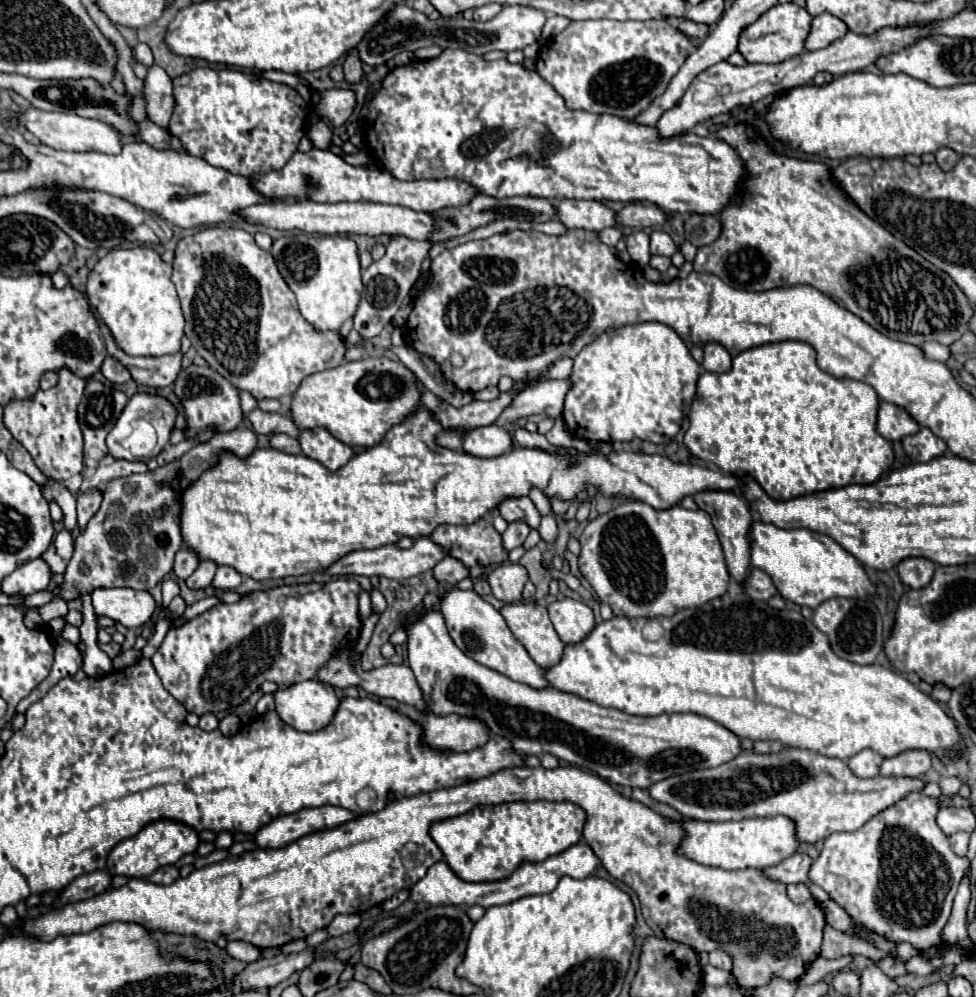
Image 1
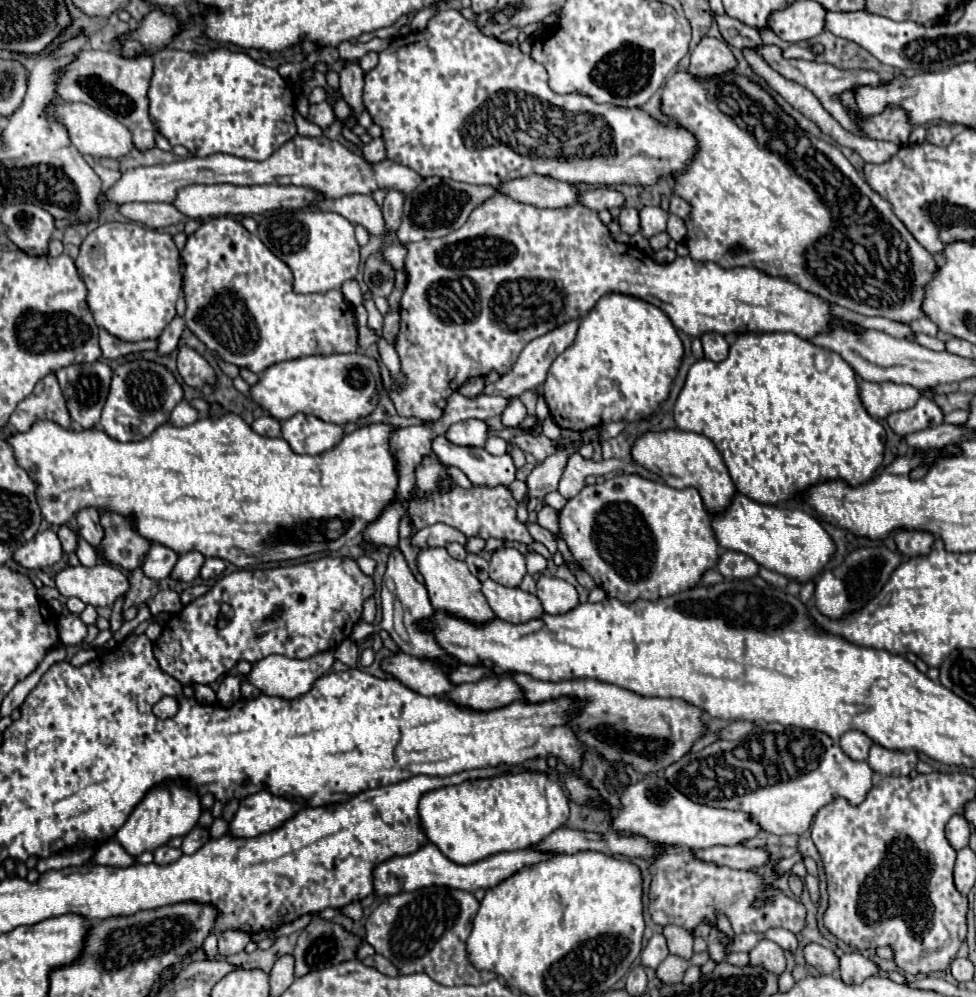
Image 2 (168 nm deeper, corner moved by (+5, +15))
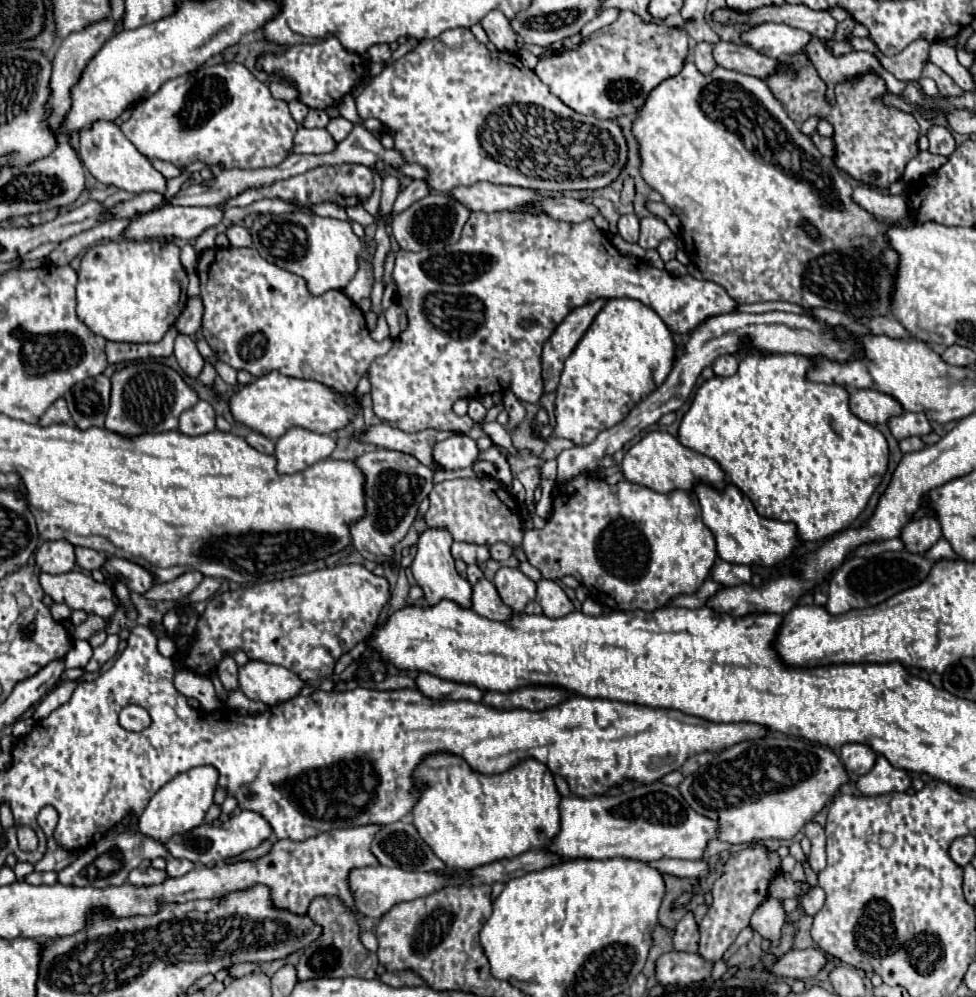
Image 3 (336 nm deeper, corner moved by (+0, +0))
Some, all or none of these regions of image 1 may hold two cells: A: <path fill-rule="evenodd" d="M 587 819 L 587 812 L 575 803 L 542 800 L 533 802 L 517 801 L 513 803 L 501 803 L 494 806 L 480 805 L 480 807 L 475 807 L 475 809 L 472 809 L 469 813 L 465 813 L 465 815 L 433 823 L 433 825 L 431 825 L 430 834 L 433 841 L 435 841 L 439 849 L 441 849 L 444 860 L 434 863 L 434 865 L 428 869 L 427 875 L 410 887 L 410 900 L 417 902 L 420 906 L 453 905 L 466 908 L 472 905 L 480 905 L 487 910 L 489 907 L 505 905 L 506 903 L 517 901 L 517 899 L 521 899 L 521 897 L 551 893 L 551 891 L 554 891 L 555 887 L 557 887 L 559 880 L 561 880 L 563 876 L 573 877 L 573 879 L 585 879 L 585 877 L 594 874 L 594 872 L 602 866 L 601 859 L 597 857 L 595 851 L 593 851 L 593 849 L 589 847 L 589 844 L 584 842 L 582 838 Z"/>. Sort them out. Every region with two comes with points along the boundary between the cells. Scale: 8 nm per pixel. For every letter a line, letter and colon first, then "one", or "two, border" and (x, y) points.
A: two, border (582, 841), (544, 860), (524, 862), (500, 880), (465, 880), (444, 859)

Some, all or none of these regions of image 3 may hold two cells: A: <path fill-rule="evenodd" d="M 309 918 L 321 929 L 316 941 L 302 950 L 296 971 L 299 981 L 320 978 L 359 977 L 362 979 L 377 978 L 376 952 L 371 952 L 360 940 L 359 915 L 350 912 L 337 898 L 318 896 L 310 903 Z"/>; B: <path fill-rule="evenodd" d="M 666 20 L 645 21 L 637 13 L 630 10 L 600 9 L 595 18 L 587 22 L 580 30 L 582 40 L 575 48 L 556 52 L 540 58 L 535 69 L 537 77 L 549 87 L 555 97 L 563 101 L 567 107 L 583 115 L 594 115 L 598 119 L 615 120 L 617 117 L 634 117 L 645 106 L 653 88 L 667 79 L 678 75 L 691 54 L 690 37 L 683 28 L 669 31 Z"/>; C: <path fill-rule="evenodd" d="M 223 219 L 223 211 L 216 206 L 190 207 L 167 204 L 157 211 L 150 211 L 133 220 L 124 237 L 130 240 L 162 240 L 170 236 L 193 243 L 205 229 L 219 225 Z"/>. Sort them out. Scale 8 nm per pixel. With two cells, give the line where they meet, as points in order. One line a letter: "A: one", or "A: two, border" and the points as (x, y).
A: one
B: two, border (621, 11), (609, 24), (597, 28), (582, 38)
C: one

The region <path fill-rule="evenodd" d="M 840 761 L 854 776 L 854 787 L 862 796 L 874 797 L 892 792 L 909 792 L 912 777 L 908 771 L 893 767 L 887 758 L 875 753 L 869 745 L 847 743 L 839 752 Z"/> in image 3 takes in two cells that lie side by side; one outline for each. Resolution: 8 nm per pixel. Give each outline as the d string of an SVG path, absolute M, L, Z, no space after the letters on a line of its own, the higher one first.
M847 743L839 752L840 761L854 778L869 773L876 763L878 753L875 753L869 745L861 743Z
M878 754L871 771L856 778L853 785L862 796L874 797L892 792L911 791L912 777L908 775L908 771L893 767L887 758Z

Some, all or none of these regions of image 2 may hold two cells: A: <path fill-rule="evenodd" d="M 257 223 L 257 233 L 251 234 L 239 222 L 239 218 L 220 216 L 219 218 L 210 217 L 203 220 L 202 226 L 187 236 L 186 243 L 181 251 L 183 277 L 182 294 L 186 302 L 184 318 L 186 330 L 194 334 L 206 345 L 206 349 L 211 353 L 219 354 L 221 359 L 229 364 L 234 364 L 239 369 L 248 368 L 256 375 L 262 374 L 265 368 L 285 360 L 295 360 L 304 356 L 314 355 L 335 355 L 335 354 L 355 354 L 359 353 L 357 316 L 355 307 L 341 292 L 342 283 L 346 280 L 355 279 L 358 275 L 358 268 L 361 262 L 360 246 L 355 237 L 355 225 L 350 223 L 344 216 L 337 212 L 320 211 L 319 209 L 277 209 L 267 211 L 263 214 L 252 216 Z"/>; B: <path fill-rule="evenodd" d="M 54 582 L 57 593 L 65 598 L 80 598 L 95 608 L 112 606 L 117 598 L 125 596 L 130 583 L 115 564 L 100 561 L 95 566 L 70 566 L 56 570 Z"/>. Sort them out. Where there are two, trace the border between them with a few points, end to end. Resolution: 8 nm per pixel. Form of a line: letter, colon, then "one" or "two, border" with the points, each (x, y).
A: two, border (257, 233), (257, 237), (291, 270), (292, 287), (296, 291), (324, 292), (340, 288)
B: one

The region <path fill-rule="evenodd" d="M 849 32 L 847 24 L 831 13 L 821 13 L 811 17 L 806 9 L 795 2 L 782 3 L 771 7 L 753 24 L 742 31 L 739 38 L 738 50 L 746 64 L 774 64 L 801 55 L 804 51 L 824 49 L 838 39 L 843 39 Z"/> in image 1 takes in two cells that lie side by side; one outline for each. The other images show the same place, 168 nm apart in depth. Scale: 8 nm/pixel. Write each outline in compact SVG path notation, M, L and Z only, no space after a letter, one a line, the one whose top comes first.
M795 2L782 3L771 7L753 24L742 31L739 38L738 50L746 64L774 64L791 59L804 53L805 41L811 33L812 17L806 9Z
M821 13L812 18L811 33L805 41L806 51L824 49L838 39L843 39L849 32L847 24L831 13Z

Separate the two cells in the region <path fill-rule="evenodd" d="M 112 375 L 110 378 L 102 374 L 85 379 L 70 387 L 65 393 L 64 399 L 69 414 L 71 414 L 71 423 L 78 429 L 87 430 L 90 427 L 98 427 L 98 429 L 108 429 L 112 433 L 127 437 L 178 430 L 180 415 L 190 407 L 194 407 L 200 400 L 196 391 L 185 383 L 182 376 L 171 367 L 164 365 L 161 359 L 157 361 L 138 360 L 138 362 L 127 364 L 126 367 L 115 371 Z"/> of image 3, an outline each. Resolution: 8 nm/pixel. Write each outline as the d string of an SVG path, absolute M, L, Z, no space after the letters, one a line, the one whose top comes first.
M138 360L115 371L110 377L110 406L104 429L117 435L137 437L145 433L178 430L179 417L199 402L196 391L171 367L157 361Z
M98 375L80 381L65 393L71 423L78 429L90 427L104 428L110 406L111 380L106 375Z

